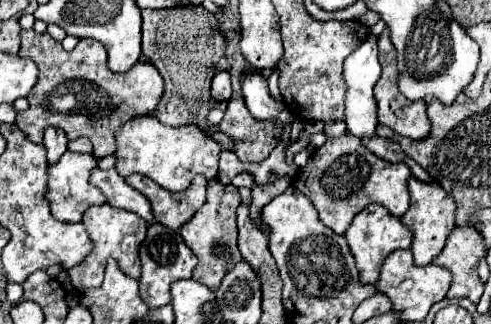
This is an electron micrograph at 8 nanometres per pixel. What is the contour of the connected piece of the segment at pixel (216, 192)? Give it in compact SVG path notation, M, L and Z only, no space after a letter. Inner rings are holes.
M209 180L207 202L195 212L195 216L187 224L183 224L179 232L185 244L193 250L193 254L199 260L193 270L193 280L205 284L211 290L219 288L225 272L229 272L229 268L233 268L241 260L241 254L237 248L237 222L235 222L237 220L235 210L239 202L241 202L241 196L237 188L225 186L219 180ZM225 194L229 194L229 200L225 198Z

